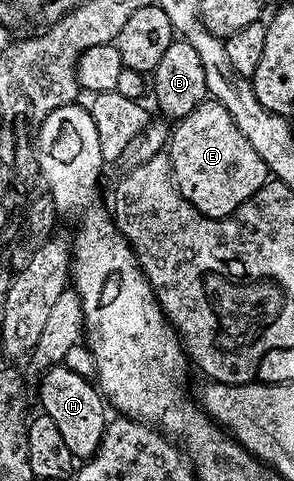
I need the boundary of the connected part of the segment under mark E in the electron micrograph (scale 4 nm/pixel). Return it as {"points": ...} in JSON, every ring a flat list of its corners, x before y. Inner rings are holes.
{"points":[[208,98,193,113,174,124,169,135,169,154,171,156,171,176,175,179,175,187,185,197,185,201,193,204,201,214,211,219,224,219,232,215,257,189,261,189,269,181,269,172,265,161,249,141,245,141,245,133,237,129,237,121,229,117,229,109,213,98]]}

